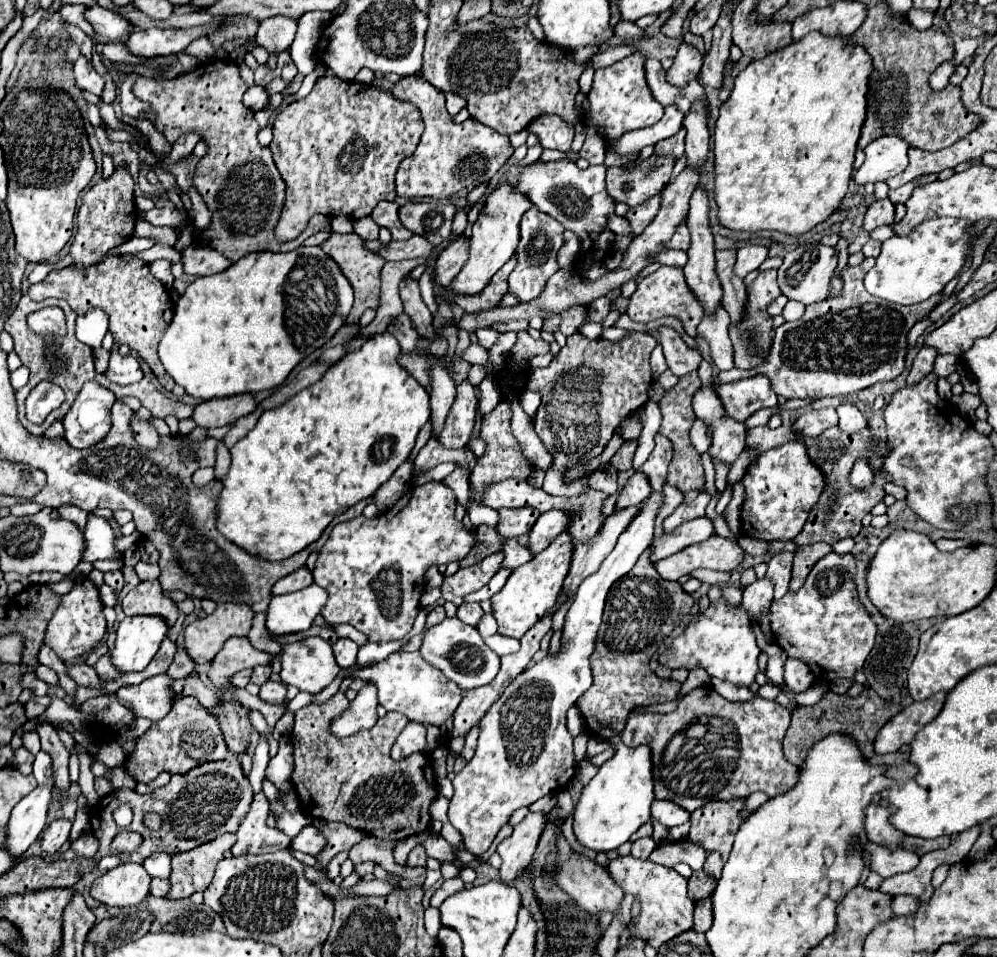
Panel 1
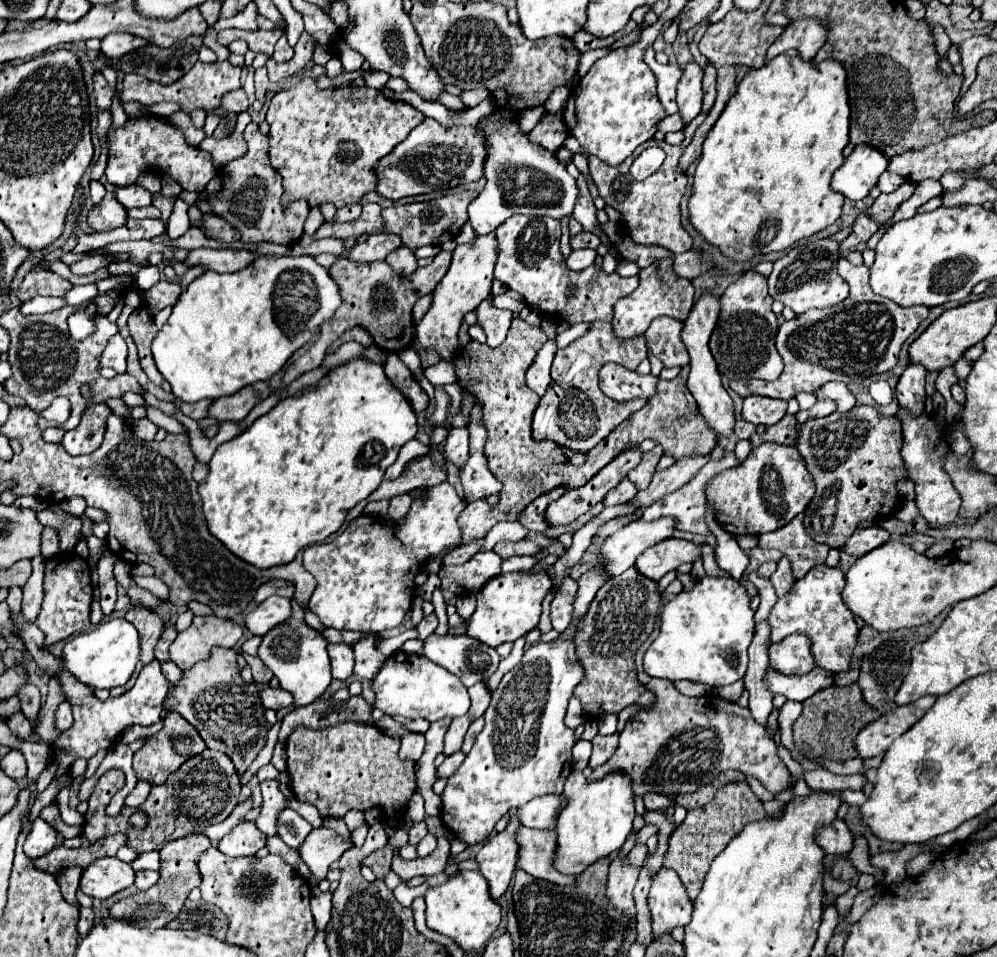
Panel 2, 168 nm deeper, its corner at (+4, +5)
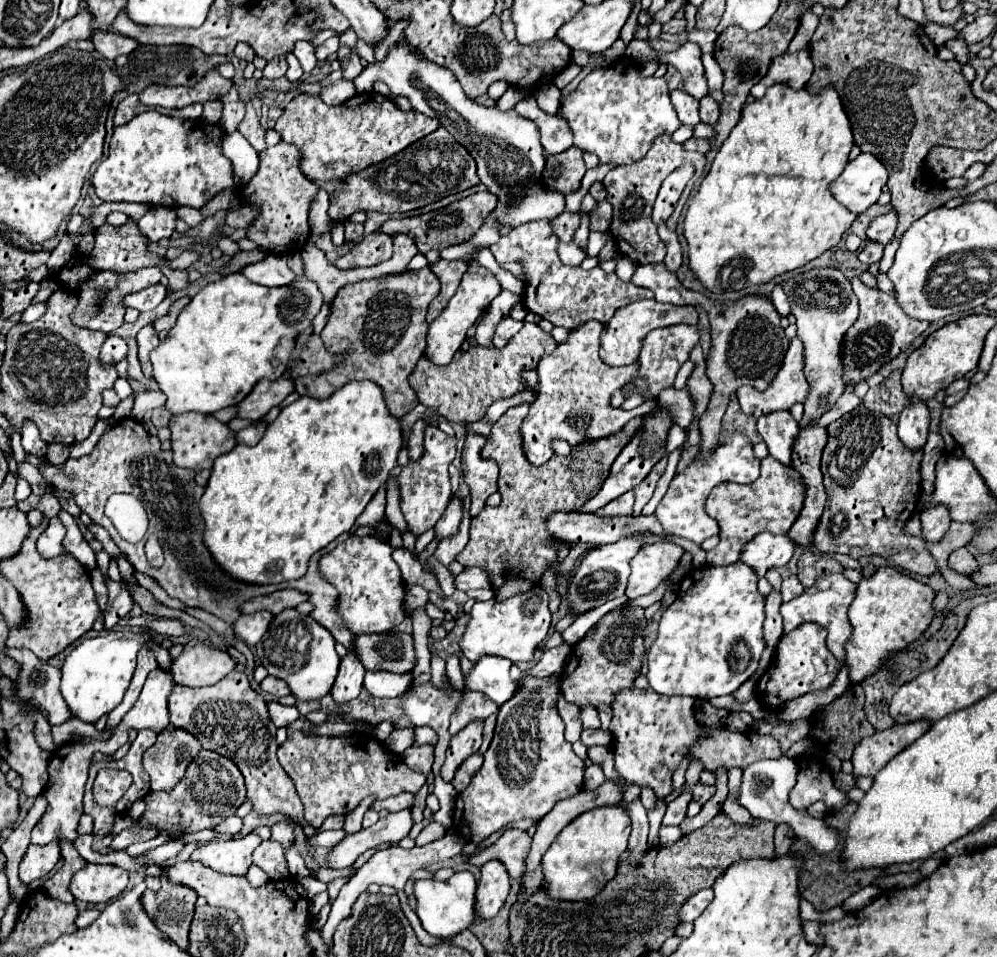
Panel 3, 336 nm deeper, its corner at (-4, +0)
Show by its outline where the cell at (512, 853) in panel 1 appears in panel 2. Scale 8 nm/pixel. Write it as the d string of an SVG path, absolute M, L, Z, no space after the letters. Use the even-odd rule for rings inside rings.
M513 821L503 833L497 833L493 839L489 839L475 855L479 873L487 879L489 895L493 895L495 901L507 891L511 877L515 873L515 863L517 863L515 831L517 829L519 829L519 823Z

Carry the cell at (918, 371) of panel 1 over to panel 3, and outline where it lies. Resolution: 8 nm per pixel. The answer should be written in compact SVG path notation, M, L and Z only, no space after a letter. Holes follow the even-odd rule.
M911 398L899 416L899 438L909 450L923 448L927 442L929 408L927 402Z

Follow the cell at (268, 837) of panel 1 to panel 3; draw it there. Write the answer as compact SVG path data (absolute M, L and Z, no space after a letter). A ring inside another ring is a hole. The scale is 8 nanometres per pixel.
M247 834L239 840L217 840L191 854L191 860L203 860L207 866L221 874L247 874L253 864L251 854L261 844L261 836Z

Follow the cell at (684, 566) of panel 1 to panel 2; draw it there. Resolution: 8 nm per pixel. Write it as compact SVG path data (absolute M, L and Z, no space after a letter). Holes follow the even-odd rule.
M665 539L665 543L645 549L633 567L647 579L659 581L665 573L677 569L681 563L693 563L697 557L701 557L701 545L683 539Z

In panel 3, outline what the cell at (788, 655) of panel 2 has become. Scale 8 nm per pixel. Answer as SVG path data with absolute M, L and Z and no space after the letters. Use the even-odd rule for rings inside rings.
M803 624L801 628L795 628L793 632L783 634L781 642L777 644L773 662L763 678L765 704L769 704L771 708L777 708L791 698L799 698L805 692L827 688L835 680L841 668L841 662L825 648L825 636L827 636L825 628L817 624Z

